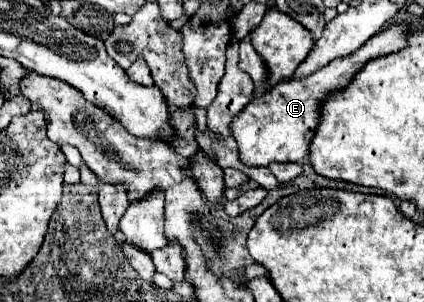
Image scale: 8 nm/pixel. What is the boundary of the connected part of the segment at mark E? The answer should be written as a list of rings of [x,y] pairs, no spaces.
[[[390,25],[388,29],[374,35],[374,39],[366,41],[354,55],[334,59],[320,71],[306,75],[302,79],[288,79],[268,91],[256,93],[256,97],[230,123],[232,137],[238,143],[240,161],[248,167],[268,167],[270,163],[288,163],[288,161],[304,163],[310,149],[310,139],[320,119],[322,99],[328,93],[346,87],[366,61],[404,49],[406,37],[408,37],[406,25]]]

